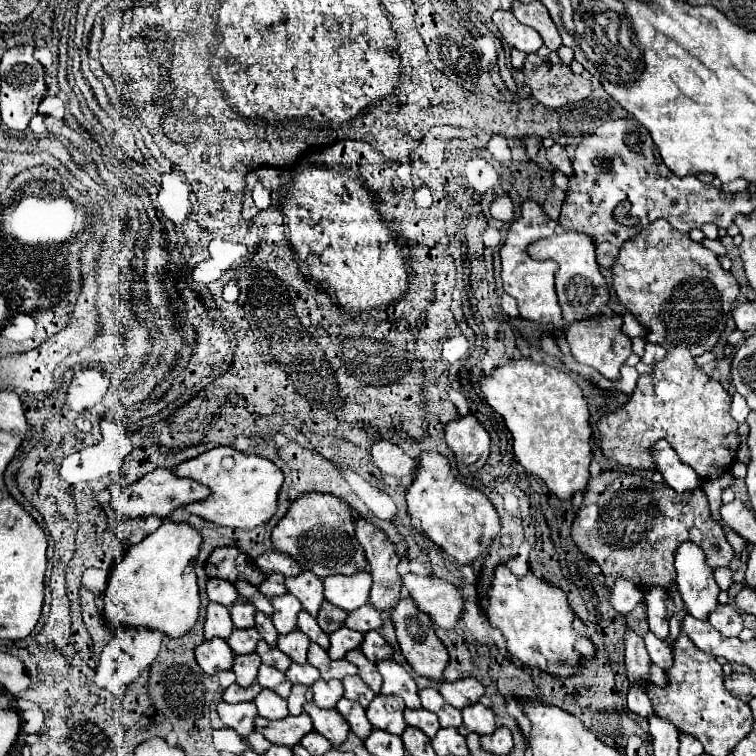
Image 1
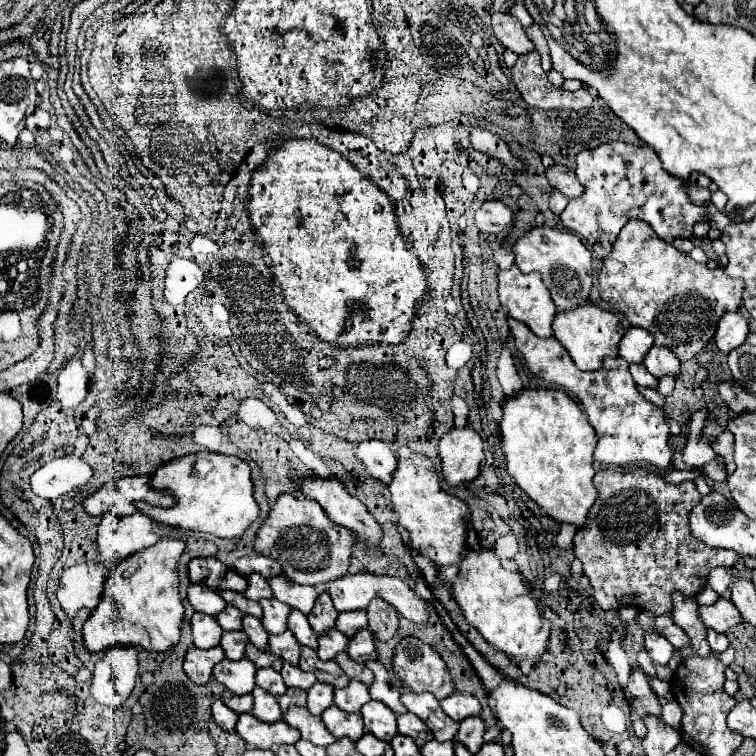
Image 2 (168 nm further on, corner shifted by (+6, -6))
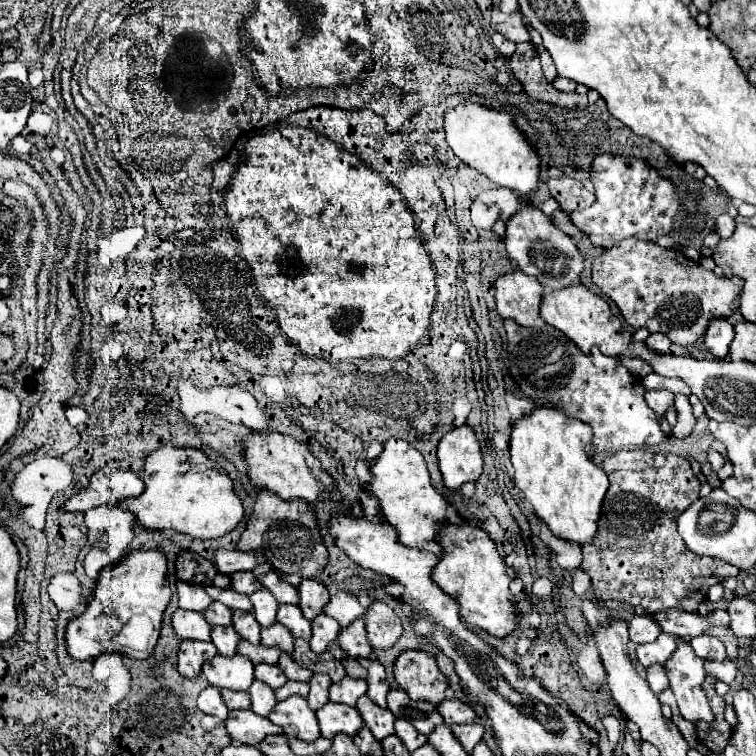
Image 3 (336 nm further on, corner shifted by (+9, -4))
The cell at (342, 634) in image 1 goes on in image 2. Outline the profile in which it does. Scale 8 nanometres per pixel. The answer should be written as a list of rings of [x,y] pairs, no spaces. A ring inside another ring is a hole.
[[[331,628],[331,632],[325,632],[323,636],[319,636],[319,648],[317,648],[317,656],[321,660],[331,660],[335,658],[337,652],[347,648],[349,638],[343,636],[337,628]]]

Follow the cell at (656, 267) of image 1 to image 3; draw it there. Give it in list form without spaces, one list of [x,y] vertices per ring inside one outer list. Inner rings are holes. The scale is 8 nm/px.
[[[634,236],[620,240],[594,260],[592,282],[604,296],[614,300],[634,330],[646,326],[650,334],[666,334],[672,344],[680,346],[694,344],[706,332],[710,320],[728,318],[738,310],[742,294],[738,276],[716,276],[678,250],[666,250]]]

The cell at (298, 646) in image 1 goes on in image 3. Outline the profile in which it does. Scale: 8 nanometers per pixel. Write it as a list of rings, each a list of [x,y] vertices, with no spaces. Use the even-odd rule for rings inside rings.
[[[280,622],[272,624],[270,628],[262,630],[262,644],[264,646],[276,646],[286,654],[292,654],[294,650],[294,636],[288,628],[284,628]]]

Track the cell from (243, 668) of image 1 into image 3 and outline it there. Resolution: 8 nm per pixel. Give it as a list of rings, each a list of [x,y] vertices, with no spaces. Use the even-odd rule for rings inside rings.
[[[240,654],[232,658],[216,656],[204,664],[202,674],[212,686],[228,690],[248,690],[254,682],[254,664]]]

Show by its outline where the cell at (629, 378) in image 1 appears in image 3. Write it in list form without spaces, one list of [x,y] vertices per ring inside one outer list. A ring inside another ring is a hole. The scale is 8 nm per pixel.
[[[522,270],[508,272],[496,280],[496,310],[502,318],[512,318],[526,328],[544,328],[546,322],[540,318],[542,286],[536,278]]]

